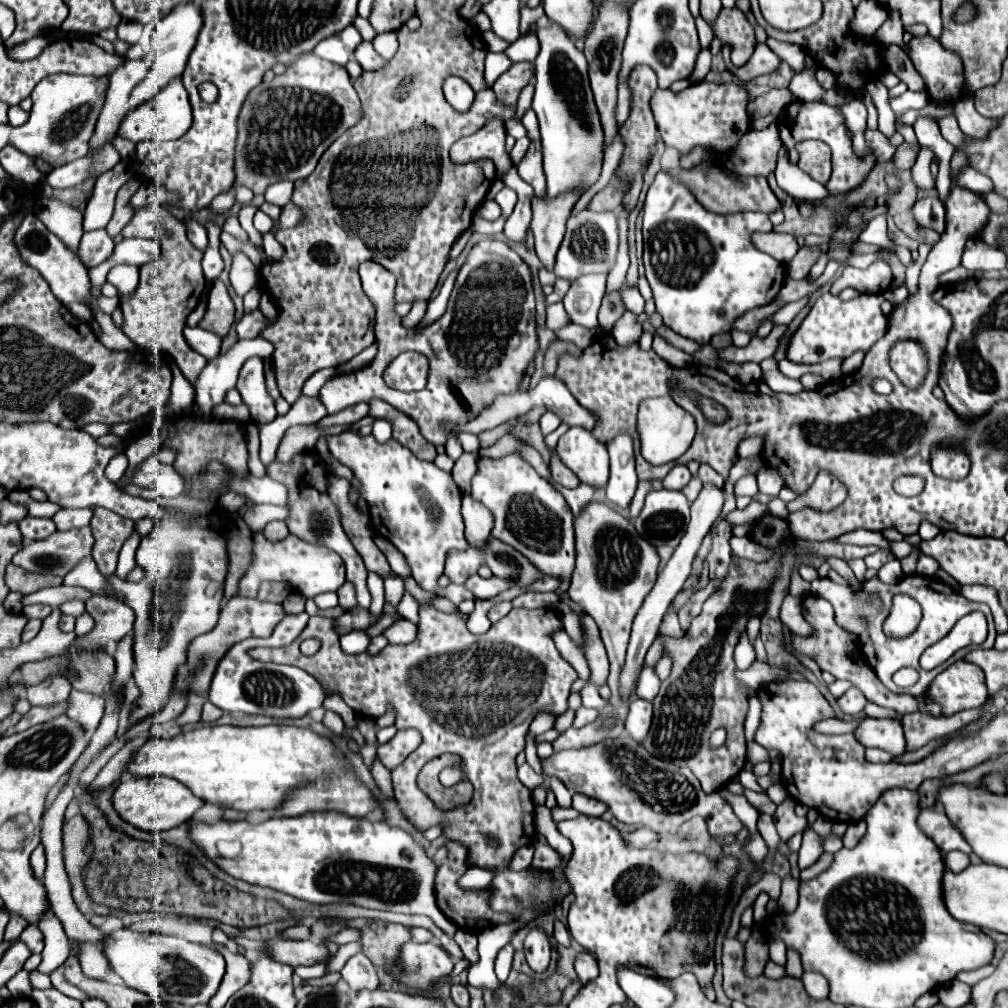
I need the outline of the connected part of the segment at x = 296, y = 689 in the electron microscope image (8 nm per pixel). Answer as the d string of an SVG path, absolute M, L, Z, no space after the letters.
M238 642L230 648L230 652L226 652L210 686L210 702L214 706L228 712L240 710L246 714L262 714L272 718L302 718L308 710L320 708L324 698L322 686L314 676L296 666L258 662L246 654L246 642Z

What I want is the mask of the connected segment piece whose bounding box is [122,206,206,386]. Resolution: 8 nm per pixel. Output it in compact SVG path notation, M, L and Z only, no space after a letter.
M146 206L138 210L132 220L122 228L124 238L156 238L162 242L164 254L142 268L138 290L122 304L122 332L140 348L168 354L176 360L184 378L194 386L198 372L206 366L206 358L194 352L182 336L186 316L196 308L200 294L206 286L200 260L203 252L196 249L187 238L186 224L170 214L164 206Z

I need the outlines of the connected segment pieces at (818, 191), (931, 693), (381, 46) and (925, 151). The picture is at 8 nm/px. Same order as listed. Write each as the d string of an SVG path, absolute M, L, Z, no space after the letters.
M782 146L778 152L778 166L774 170L778 186L794 198L808 198L808 200L832 200L830 192L808 174L804 174L796 164L790 164L788 152Z
M954 662L930 684L926 696L942 708L942 716L968 708L980 708L986 702L984 672L970 662Z
M386 32L386 34L378 34L374 38L374 50L384 58L384 60L390 60L396 50L398 50L398 36L396 32Z
M921 147L920 154L918 154L918 160L912 168L912 182L916 186L916 190L932 190L936 186L936 180L930 172L930 162L934 153L927 147Z

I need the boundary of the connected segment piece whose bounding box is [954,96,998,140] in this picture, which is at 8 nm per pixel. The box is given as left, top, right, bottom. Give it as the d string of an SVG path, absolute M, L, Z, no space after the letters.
M964 96L956 106L954 106L954 114L958 118L960 130L966 136L984 140L986 134L990 134L990 128L994 128L994 124L998 124L996 118L984 118L982 114L976 112L972 96Z

